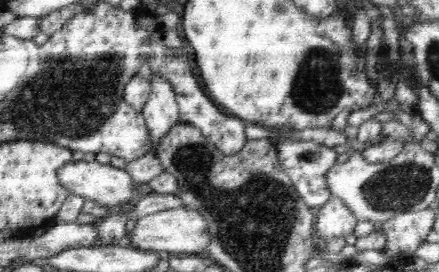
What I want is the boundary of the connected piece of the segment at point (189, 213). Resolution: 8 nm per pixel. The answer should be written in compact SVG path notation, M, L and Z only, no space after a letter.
M182 206L139 218L132 234L125 240L129 246L161 252L167 256L192 253L206 255L207 245L211 241L211 234L207 231L208 224L203 215Z

